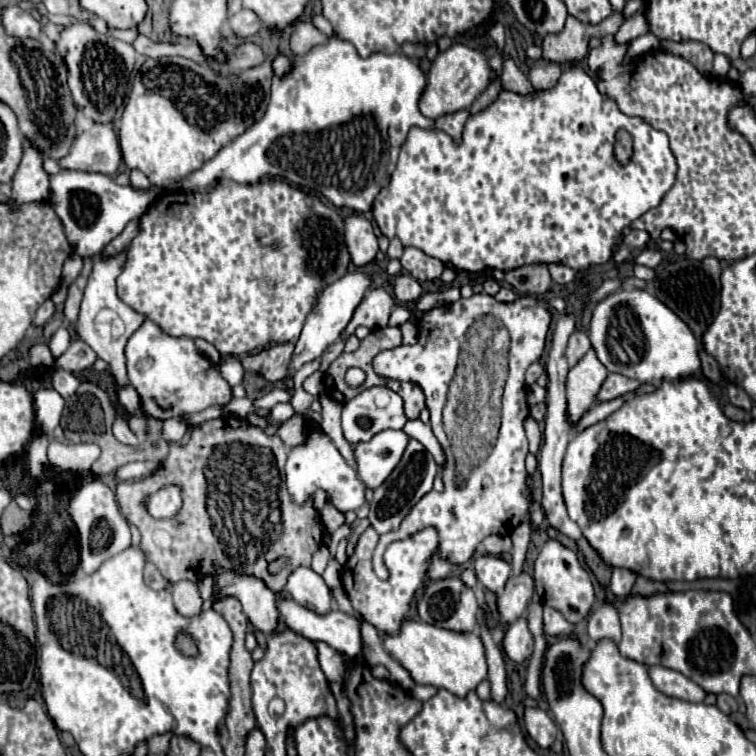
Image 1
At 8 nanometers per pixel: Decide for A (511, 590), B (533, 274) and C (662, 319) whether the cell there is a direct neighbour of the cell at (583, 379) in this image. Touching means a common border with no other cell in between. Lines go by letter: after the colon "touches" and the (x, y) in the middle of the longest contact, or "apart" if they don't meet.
A: apart
B: apart
C: touches (599, 360)

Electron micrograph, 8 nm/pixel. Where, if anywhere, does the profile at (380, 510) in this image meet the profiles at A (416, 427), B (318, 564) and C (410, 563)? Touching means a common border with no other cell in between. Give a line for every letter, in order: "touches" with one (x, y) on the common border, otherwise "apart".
A: touches (427, 450)
B: apart
C: touches (375, 529)

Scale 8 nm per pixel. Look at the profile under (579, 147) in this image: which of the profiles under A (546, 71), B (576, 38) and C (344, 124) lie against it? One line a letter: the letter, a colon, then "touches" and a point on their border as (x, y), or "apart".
A: touches (551, 86)
B: touches (572, 64)
C: touches (397, 160)

